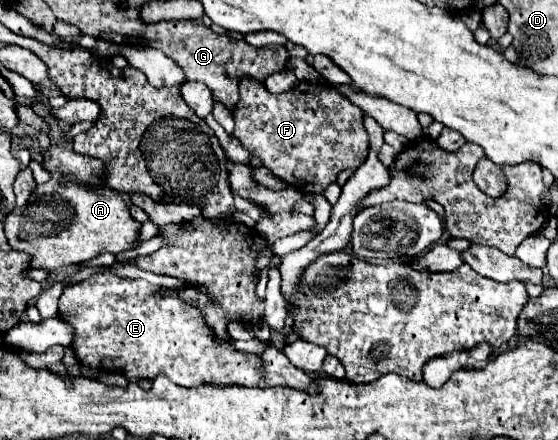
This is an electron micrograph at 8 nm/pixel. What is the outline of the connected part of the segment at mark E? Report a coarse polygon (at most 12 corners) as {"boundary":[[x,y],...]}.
{"boundary":[[98,272],[58,316],[90,370],[266,388],[260,356],[218,340],[158,286]]}

